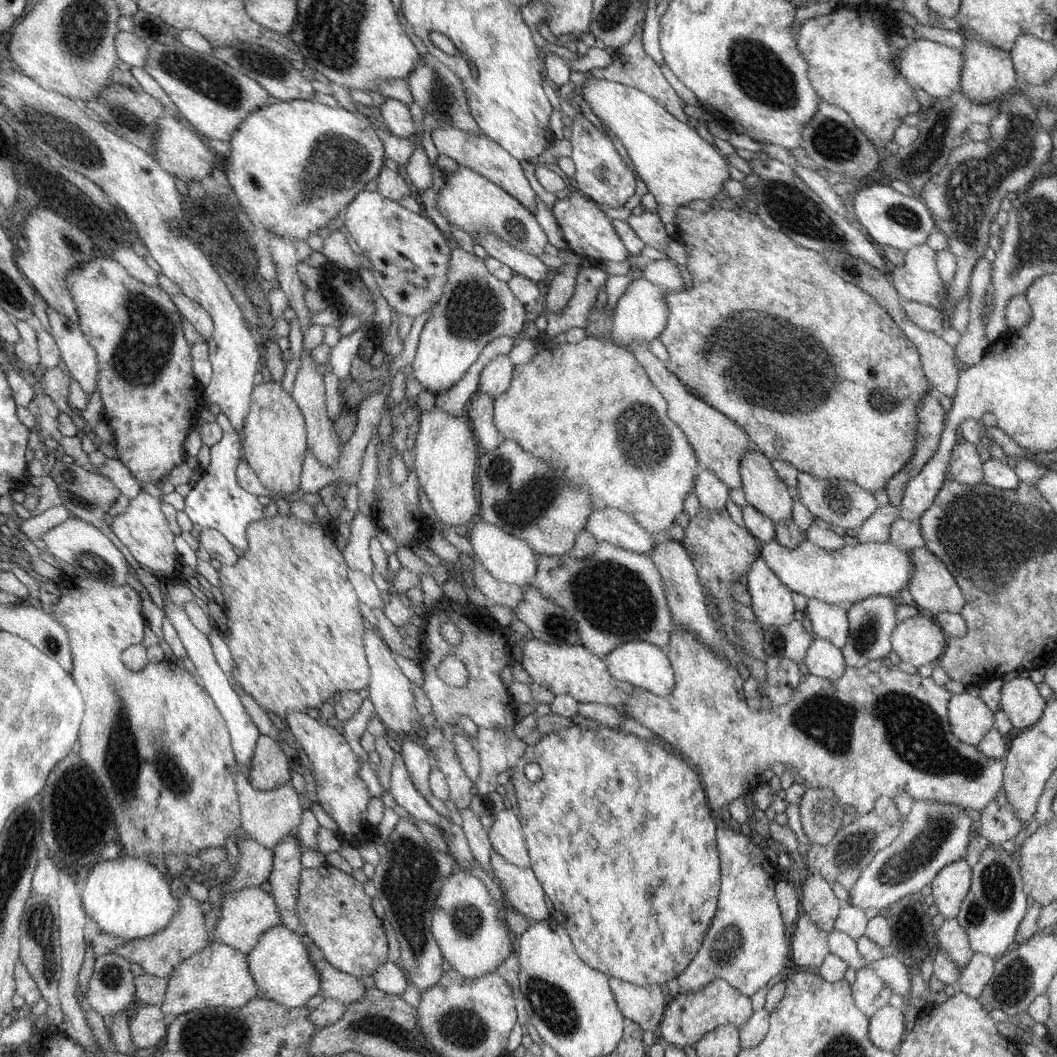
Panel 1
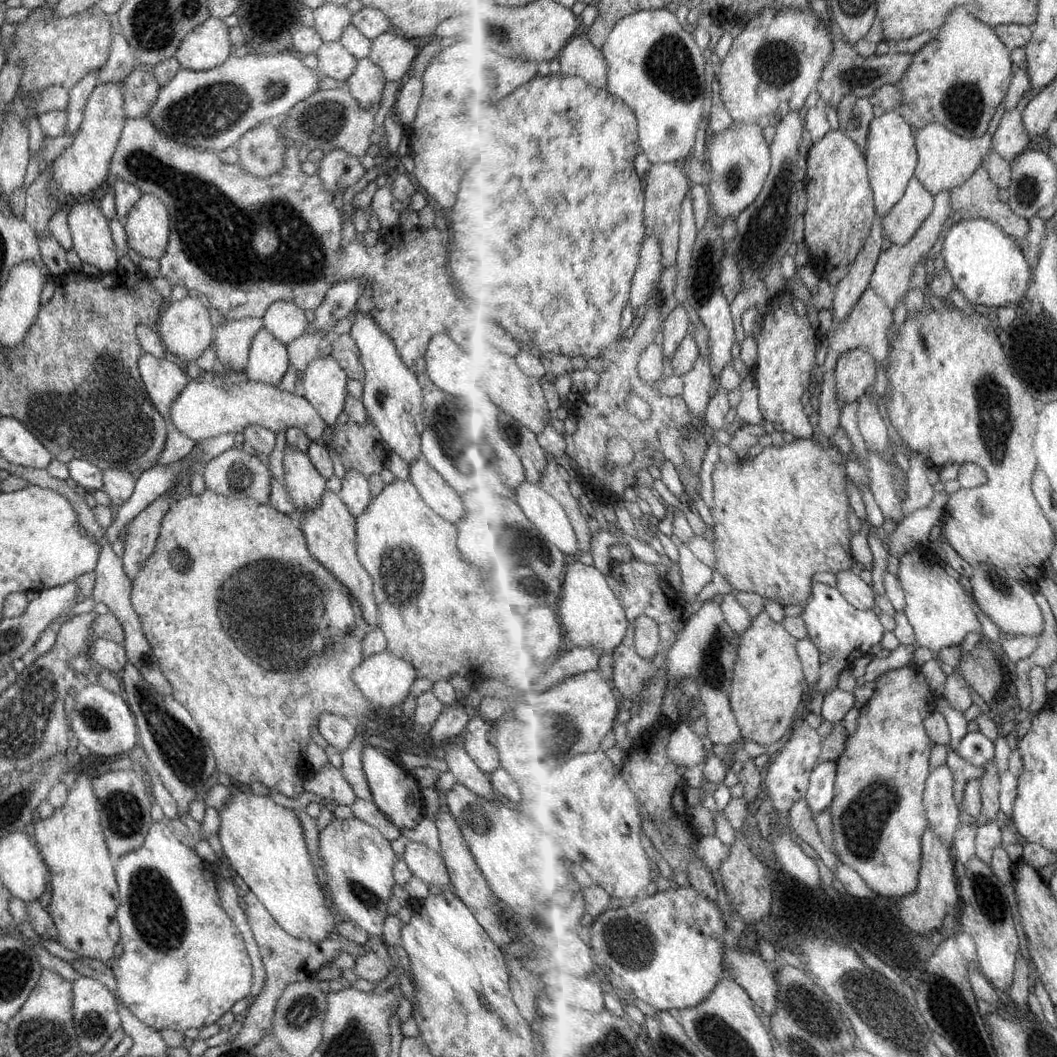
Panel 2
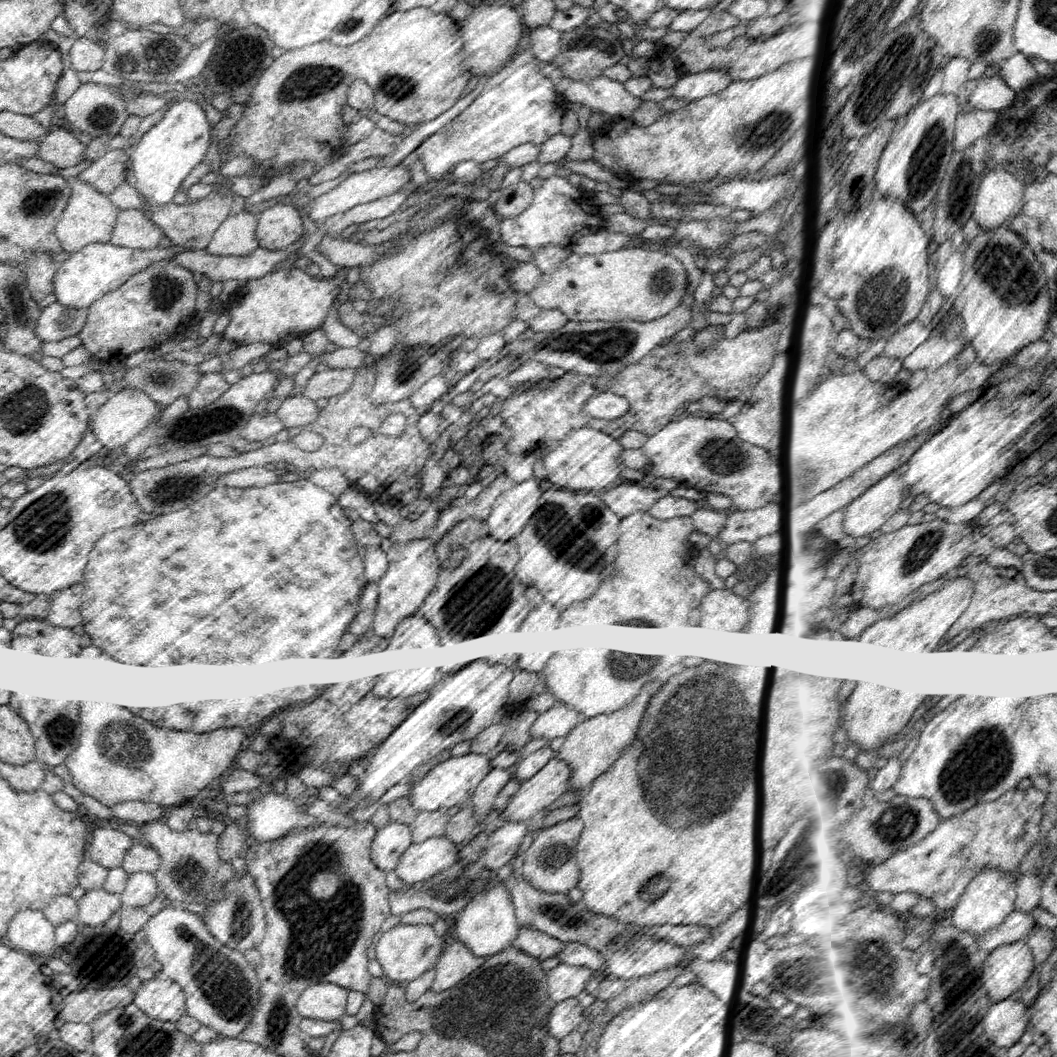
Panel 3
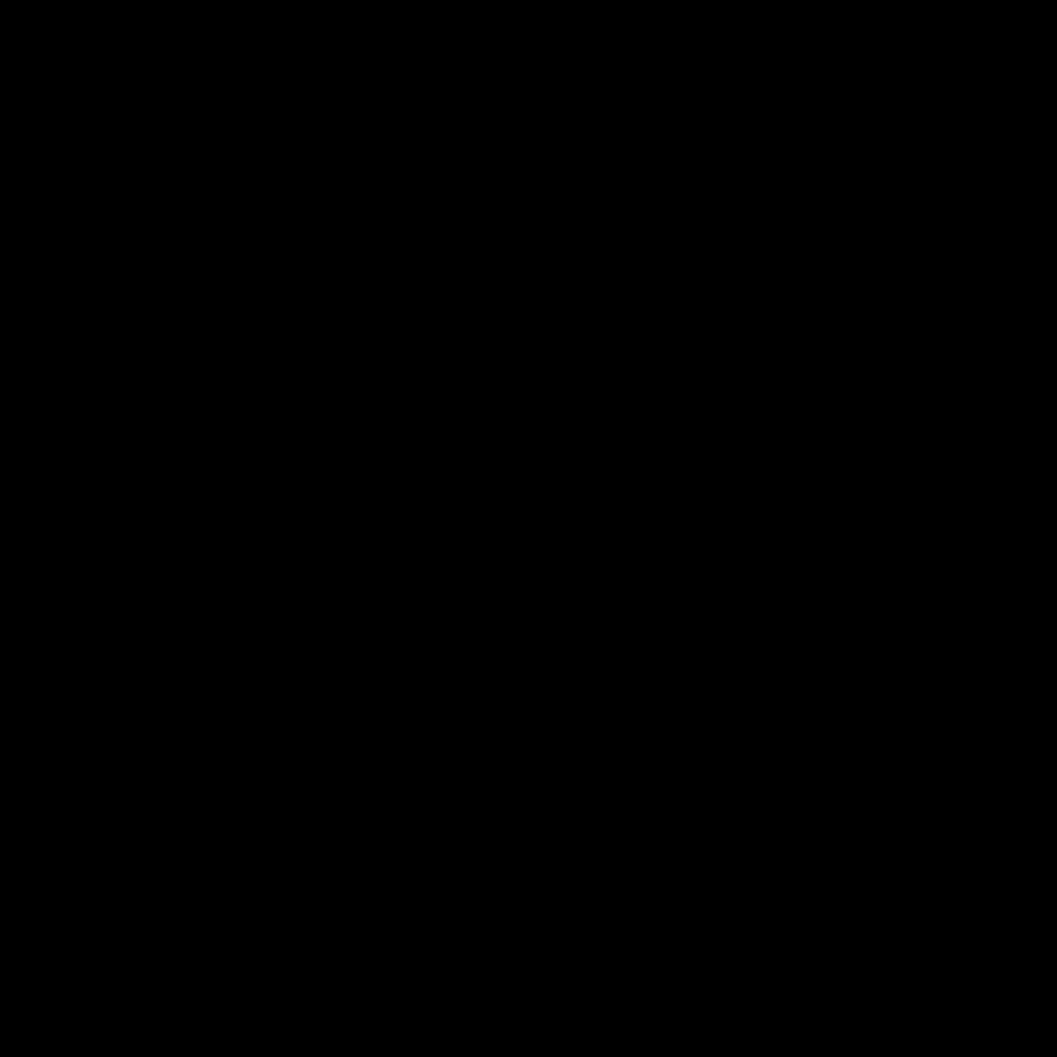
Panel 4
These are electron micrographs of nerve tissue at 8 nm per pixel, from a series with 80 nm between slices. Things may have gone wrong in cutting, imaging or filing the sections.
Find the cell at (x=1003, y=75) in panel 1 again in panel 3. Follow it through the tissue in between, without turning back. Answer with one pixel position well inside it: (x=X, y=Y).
(x=1005, y=970)

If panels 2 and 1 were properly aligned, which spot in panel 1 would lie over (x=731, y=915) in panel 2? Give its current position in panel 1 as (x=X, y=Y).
(x=246, y=206)

